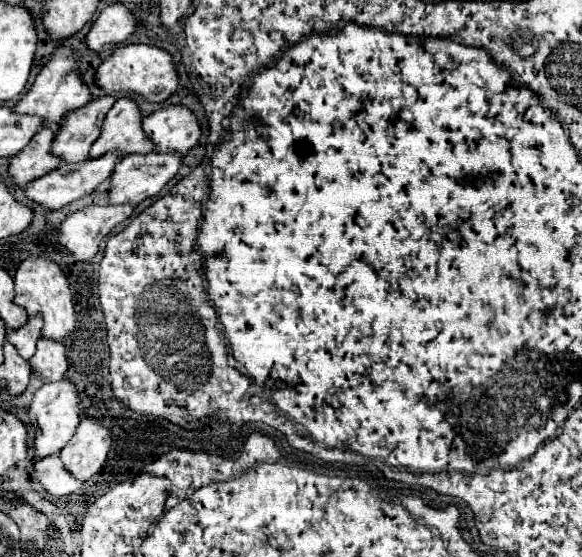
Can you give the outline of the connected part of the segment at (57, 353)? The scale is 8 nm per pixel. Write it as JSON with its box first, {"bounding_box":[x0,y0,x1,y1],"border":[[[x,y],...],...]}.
{"bounding_box":[30,339,68,381],"border":[[[40,339],[38,341],[38,349],[34,353],[34,357],[30,359],[32,371],[44,381],[60,381],[66,375],[68,369],[68,359],[66,359],[66,349],[60,341],[52,341],[52,339]]]}

